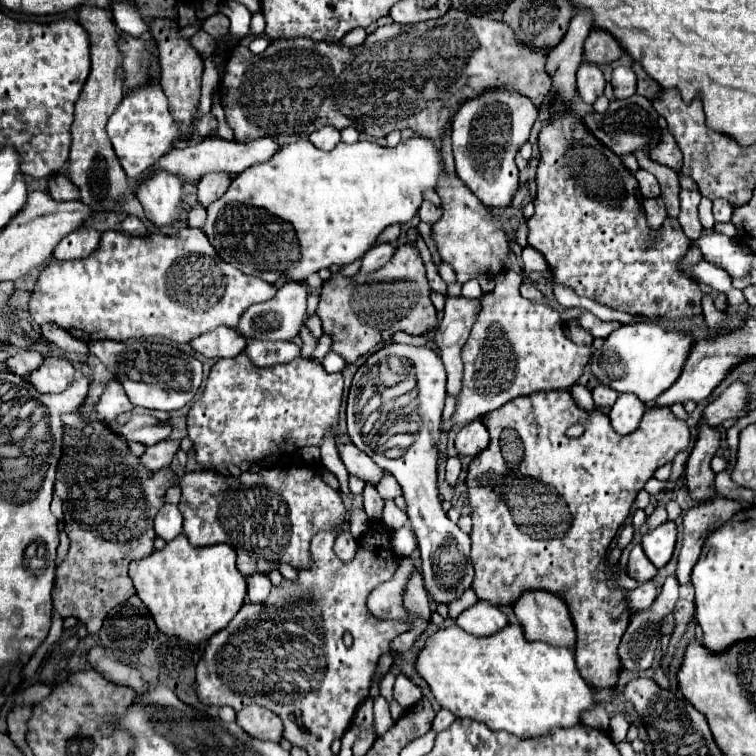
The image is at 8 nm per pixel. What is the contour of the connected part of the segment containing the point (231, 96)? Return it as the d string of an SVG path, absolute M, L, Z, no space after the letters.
M448 10L442 18L426 20L422 24L382 26L374 34L366 36L364 44L356 48L348 48L338 42L316 42L312 38L282 38L272 40L262 54L254 56L248 46L240 44L228 58L220 98L236 142L250 142L262 136L280 134L306 138L322 126L334 126L336 130L352 126L374 138L388 136L392 130L410 128L416 136L432 140L442 156L444 130L464 102L488 90L506 88L530 98L534 106L540 106L552 84L544 70L546 56L548 52L534 54L532 50L518 46L514 42L514 34L510 34L510 26L504 22Z

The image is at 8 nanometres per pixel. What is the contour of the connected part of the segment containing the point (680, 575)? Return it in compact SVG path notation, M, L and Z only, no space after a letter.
M716 496L710 502L696 504L684 514L684 542L678 556L678 570L676 578L678 584L688 584L694 564L700 558L702 552L702 540L708 538L710 532L726 524L736 512L740 512L742 506L736 500L728 500L724 496Z

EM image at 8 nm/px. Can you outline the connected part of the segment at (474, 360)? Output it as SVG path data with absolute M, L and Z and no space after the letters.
M504 268L496 280L498 286L482 296L482 310L462 348L464 380L462 398L452 416L454 424L484 418L518 396L540 390L568 390L578 382L592 354L590 346L578 346L564 336L564 324L554 308L520 296L520 274Z

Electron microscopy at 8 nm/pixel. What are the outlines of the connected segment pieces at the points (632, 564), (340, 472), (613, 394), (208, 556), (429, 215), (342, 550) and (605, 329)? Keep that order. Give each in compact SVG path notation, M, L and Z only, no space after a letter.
M638 510L638 512L633 515L632 524L635 531L632 540L632 552L630 552L630 558L628 558L628 576L634 578L634 580L638 580L638 582L652 580L652 578L656 576L656 572L658 572L658 568L646 558L646 554L644 554L644 550L642 550L642 536L640 534L642 522L644 522L644 512Z
M326 430L324 434L324 440L322 440L322 446L320 446L320 458L322 458L322 464L334 474L338 476L340 480L340 492L348 494L348 486L346 486L346 478L348 478L348 472L346 468L342 466L340 458L338 458L338 450L336 450L336 432L334 430Z
M598 384L594 390L592 390L592 398L594 398L594 404L598 408L604 408L604 406L612 406L618 398L618 392L604 386L604 384Z
M184 534L170 540L162 550L154 550L150 556L130 562L130 578L134 580L136 594L140 596L140 600L154 614L158 630L162 630L168 636L178 636L186 642L208 640L218 630L226 628L246 600L246 578L236 568L234 550L226 544L196 548L188 542Z
M424 200L418 214L420 214L420 220L424 220L424 222L436 222L442 216L442 208L428 202L428 200Z
M340 530L334 542L334 552L338 558L342 558L342 562L350 562L350 558L354 558L358 550L358 542L354 540L354 536L348 530Z
M582 312L582 316L578 318L580 326L584 330L588 330L594 338L606 338L612 330L618 329L622 324L618 321L602 322L598 316L594 316L592 312Z

